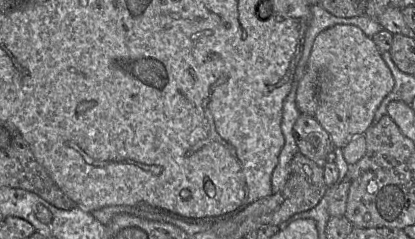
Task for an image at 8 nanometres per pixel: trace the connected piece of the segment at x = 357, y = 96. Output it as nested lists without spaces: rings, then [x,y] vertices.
[[[337,24],[320,32],[313,43],[307,68],[316,73],[318,107],[314,118],[328,133],[333,146],[344,148],[355,137],[364,135],[373,125],[374,115],[382,100],[394,87],[394,78],[372,40],[354,25]]]

